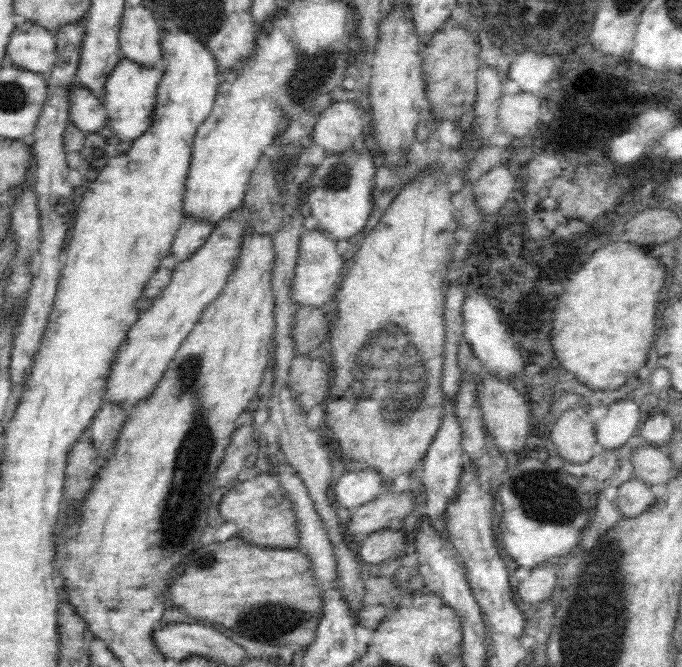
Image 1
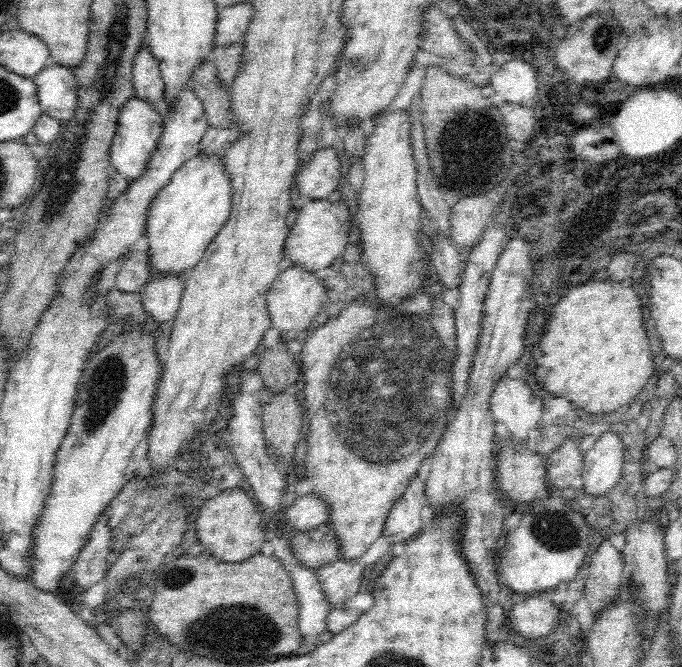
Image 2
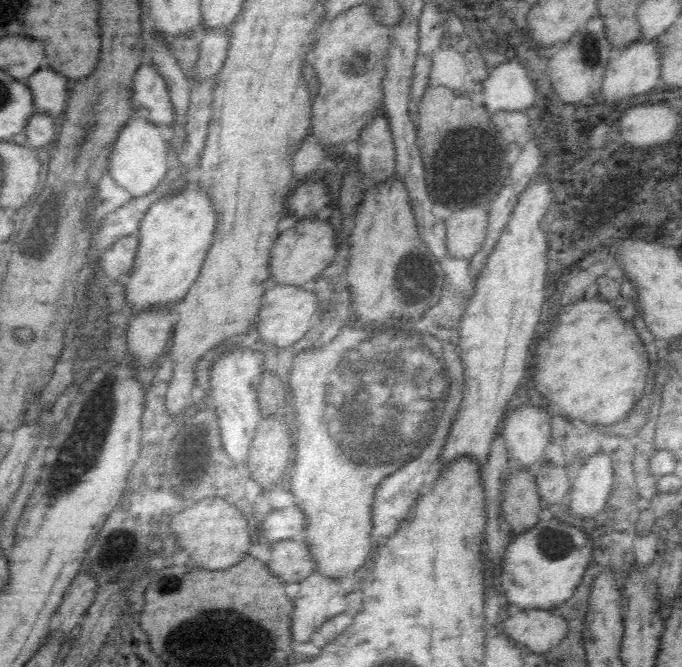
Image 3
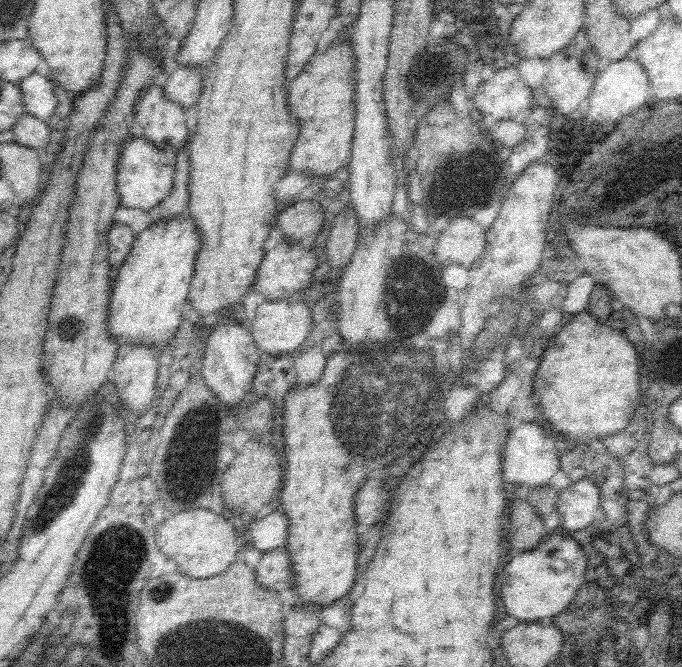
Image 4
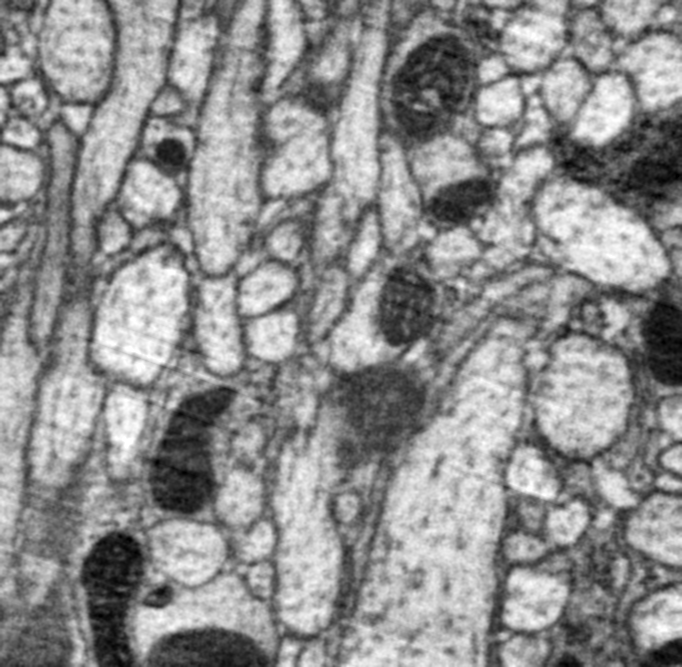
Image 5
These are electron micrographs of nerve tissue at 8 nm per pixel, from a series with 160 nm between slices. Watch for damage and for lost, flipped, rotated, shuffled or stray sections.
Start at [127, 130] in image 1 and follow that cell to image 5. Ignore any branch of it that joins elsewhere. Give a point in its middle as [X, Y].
[147, 197]

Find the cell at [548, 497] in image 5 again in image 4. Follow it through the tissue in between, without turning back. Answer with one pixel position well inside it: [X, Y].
[530, 458]

